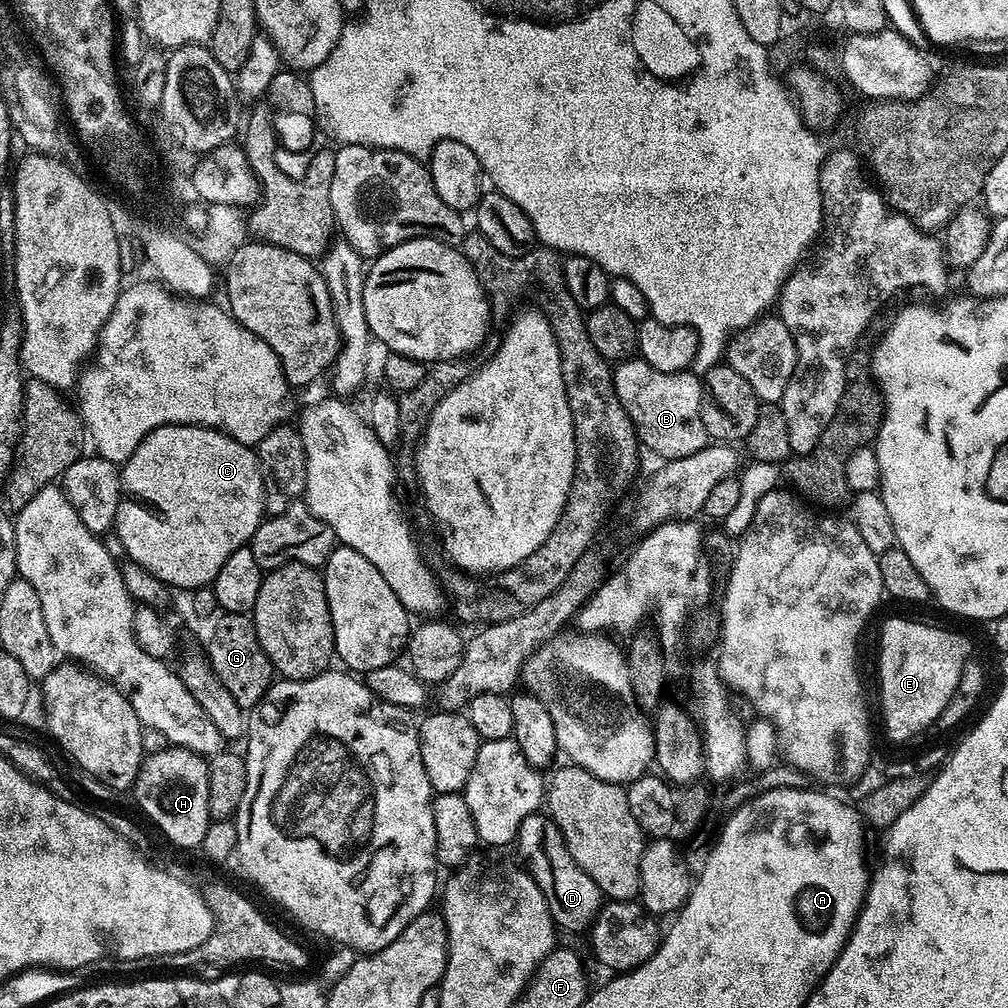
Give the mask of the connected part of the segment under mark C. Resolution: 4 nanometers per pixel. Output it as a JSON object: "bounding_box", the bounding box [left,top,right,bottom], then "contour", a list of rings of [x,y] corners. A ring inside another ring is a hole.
{"bounding_box":[114,424,266,590],"contour":[[[164,424],[158,430],[146,434],[146,438],[138,446],[138,450],[134,450],[134,454],[130,454],[130,458],[120,468],[120,486],[122,495],[114,525],[114,536],[120,539],[121,546],[128,551],[127,559],[131,563],[142,565],[154,574],[154,578],[158,578],[163,584],[167,584],[173,589],[195,590],[211,585],[218,570],[222,570],[222,562],[226,562],[226,558],[230,558],[230,554],[234,554],[234,550],[245,547],[251,541],[254,530],[258,530],[261,520],[266,516],[264,474],[260,471],[260,460],[255,451],[249,445],[238,442],[233,436],[219,432],[216,428],[199,428],[197,424]]]}

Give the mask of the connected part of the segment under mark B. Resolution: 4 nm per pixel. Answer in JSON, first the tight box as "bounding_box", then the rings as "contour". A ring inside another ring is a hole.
{"bounding_box":[612,358,710,461],"contour":[[[629,358],[612,368],[612,381],[618,402],[622,402],[636,428],[637,441],[657,452],[661,461],[686,458],[708,447],[710,439],[702,424],[702,402],[706,395],[701,377],[695,371],[663,372],[654,370],[645,360]]]}

